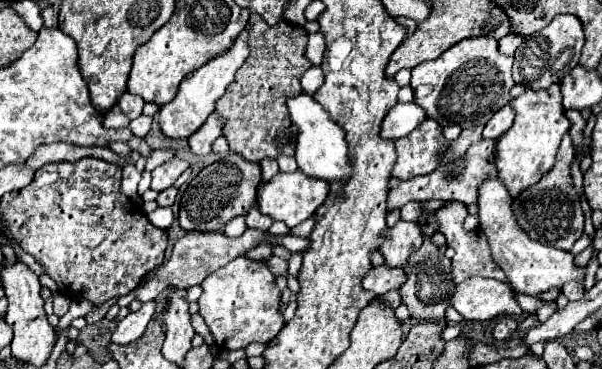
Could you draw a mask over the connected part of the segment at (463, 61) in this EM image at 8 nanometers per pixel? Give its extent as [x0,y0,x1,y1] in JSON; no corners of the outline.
[411,37,515,127]

